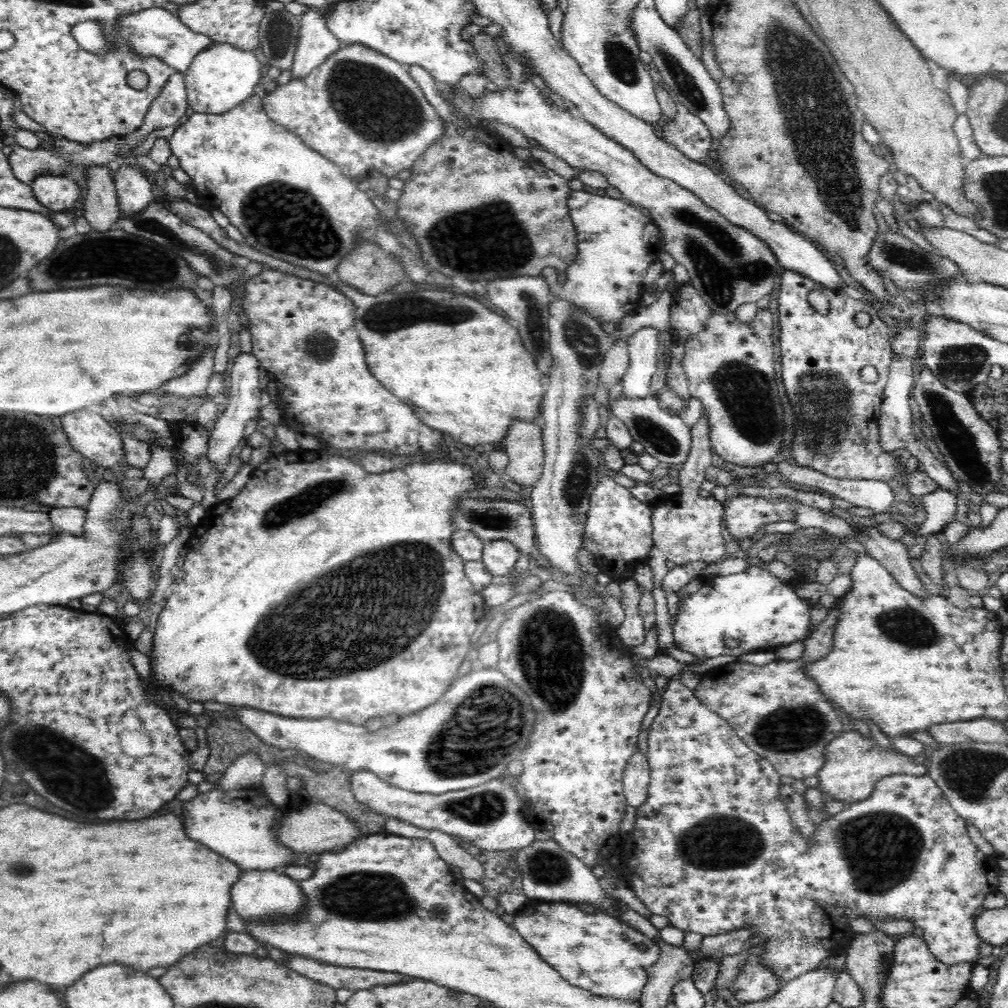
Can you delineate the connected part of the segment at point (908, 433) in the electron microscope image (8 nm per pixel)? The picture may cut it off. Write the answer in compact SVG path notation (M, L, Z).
M892 356L893 360L888 368L888 380L883 392L883 399L881 402L880 416L878 417L878 438L880 446L886 452L904 452L906 455L915 456L917 461L924 464L923 468L932 480L936 482L939 489L946 490L954 495L962 494L959 482L950 473L950 469L946 467L941 461L934 457L922 441L916 439L914 431L912 430L912 411L908 399L913 393L914 382L914 368L916 360L904 360L899 356Z

